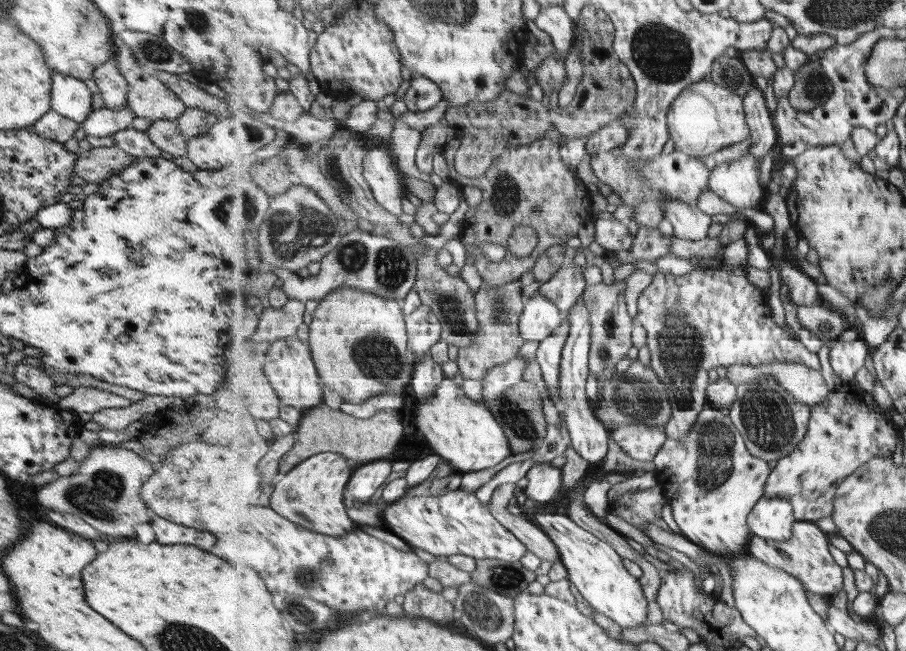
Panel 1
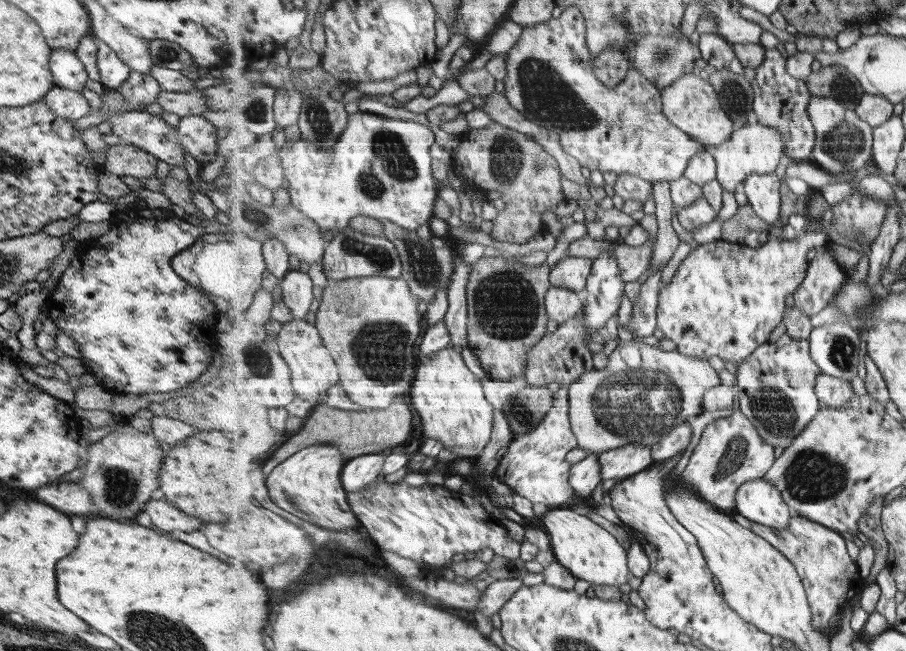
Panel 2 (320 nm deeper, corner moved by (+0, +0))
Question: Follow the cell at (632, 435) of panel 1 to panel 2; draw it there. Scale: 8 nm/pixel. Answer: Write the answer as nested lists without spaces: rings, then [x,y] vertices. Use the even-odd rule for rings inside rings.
[[[629,442],[625,446],[605,451],[600,454],[601,459],[601,479],[613,480],[618,482],[628,479],[634,475],[640,474],[653,466],[652,447],[643,445],[642,443]]]

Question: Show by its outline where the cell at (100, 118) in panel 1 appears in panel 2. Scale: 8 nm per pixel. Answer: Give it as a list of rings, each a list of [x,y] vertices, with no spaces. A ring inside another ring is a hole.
[[[129,71],[129,76],[118,86],[118,93],[133,111],[143,111],[160,93],[158,82],[151,75]]]

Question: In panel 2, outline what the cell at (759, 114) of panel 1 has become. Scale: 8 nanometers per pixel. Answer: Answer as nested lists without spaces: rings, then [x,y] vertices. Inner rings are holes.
[[[703,33],[698,36],[697,47],[701,57],[706,60],[713,72],[728,69],[740,75],[743,73],[745,66],[733,50],[732,43],[723,40],[717,33]]]

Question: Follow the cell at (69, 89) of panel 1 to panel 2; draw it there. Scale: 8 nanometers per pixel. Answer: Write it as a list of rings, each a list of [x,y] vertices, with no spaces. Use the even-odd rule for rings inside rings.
[[[50,49],[48,62],[55,86],[80,92],[87,77],[75,52],[67,49]]]

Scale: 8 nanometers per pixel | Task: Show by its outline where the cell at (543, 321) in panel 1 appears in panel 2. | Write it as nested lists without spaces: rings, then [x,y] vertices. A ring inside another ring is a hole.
[[[552,286],[546,294],[546,309],[558,325],[574,319],[583,308],[583,297],[574,290]]]

